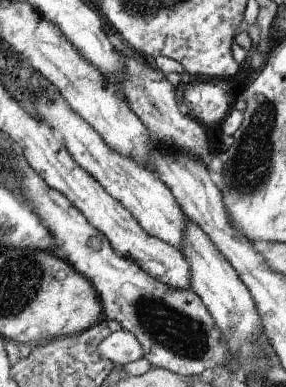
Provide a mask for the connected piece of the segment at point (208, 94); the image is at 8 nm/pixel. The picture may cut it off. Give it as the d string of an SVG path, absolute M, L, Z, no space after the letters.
M190 82L183 90L183 104L188 115L198 123L220 123L233 109L234 100L222 84L215 82Z

